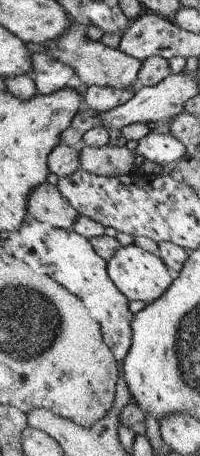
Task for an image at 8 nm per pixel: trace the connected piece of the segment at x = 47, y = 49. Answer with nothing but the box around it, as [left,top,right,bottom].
[41,20,140,90]

